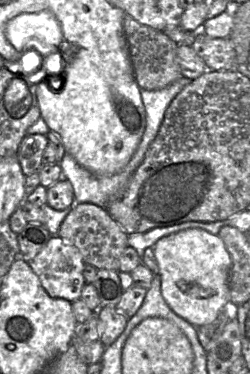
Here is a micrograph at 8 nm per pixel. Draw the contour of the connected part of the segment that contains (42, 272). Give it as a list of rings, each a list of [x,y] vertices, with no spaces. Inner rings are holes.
[[[52,236],[46,246],[29,261],[43,288],[53,298],[62,298],[74,302],[81,298],[81,292],[86,284],[84,279],[84,261],[79,250],[68,240]]]

